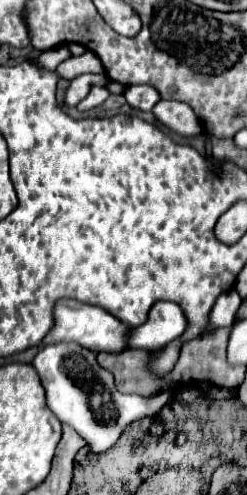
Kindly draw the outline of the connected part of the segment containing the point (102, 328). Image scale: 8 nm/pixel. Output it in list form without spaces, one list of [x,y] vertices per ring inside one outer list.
[[[62,298],[54,304],[54,324],[50,332],[44,336],[42,344],[54,344],[54,342],[76,342],[92,352],[104,352],[104,350],[126,350],[126,336],[128,336],[128,326],[124,326],[120,320],[112,318],[106,310],[98,306],[90,306],[78,300]]]

